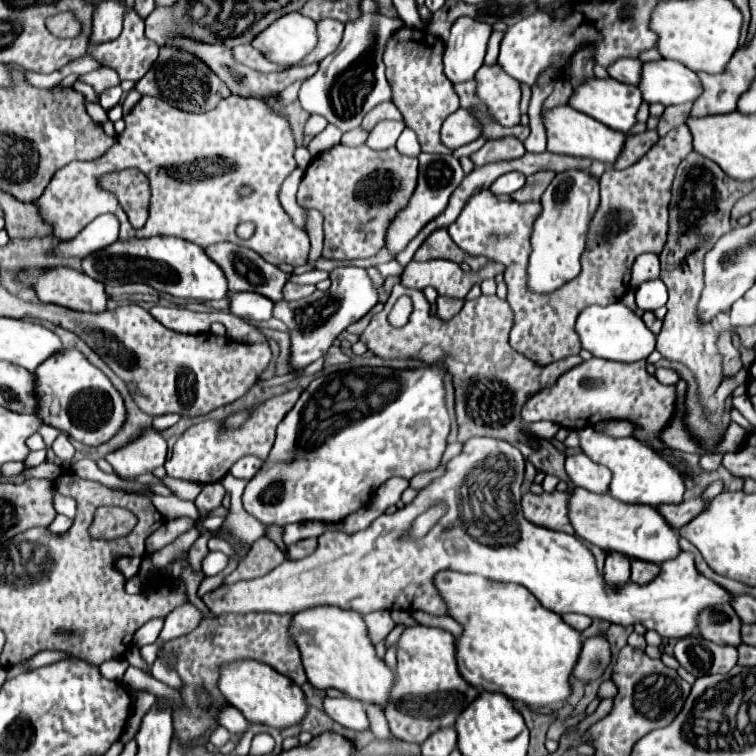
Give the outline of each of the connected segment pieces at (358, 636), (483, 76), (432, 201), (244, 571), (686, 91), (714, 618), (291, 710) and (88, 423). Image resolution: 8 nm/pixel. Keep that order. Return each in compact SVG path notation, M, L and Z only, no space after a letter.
M314 606L292 616L288 628L296 648L300 650L300 660L306 670L308 682L314 688L338 688L350 698L364 704L388 702L388 692L394 682L394 670L390 670L384 660L376 658L372 642L368 642L368 632L364 628L362 614L336 608L336 606Z
M484 64L476 72L478 96L488 104L492 116L504 126L520 124L520 82L508 76L500 64Z
M418 154L418 162L420 162L420 174L418 174L418 186L412 194L412 198L408 200L408 208L396 212L396 216L390 220L390 226L386 230L386 250L396 258L406 246L408 242L424 228L424 224L428 224L432 218L436 218L440 212L444 212L450 194L458 188L458 184L464 178L462 166L460 162L452 156L452 154Z
M266 536L258 538L248 556L244 556L238 564L238 568L224 578L224 584L232 584L238 580L250 580L250 578L260 578L264 574L268 574L270 570L274 570L282 560L286 560L286 556L280 552L280 548Z
M666 58L642 64L638 88L642 90L644 102L660 102L664 106L694 102L702 92L700 80L690 68Z
M716 604L716 606L704 608L700 612L696 630L702 638L706 638L710 642L738 646L738 644L742 644L740 624L742 622L730 604Z
M256 660L226 664L220 670L218 688L224 694L224 698L232 706L236 706L250 724L264 724L270 728L290 728L300 724L308 712L308 704L302 688L294 684L290 678L282 676L280 672Z
M72 348L52 354L34 370L34 378L38 418L48 426L66 432L70 438L86 446L98 446L110 440L124 424L126 410L120 394L110 384L110 380L86 360L82 352Z

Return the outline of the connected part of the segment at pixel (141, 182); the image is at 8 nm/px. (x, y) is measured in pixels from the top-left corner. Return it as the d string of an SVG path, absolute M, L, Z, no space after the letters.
M122 170L114 174L106 174L106 190L118 196L124 212L128 212L130 224L134 228L142 228L148 218L150 206L150 182L138 170Z

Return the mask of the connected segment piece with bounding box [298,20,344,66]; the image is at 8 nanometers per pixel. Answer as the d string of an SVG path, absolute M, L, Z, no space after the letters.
M320 20L318 22L318 44L298 64L302 66L302 64L312 64L312 62L322 62L328 54L332 54L338 48L338 44L342 40L342 32L344 32L344 24L340 24L336 20Z

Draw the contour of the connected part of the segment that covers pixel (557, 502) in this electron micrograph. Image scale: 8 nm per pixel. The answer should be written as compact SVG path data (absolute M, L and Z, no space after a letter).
M544 492L544 494L524 494L522 496L522 510L524 518L536 526L558 530L566 534L574 534L572 524L568 520L568 492Z

